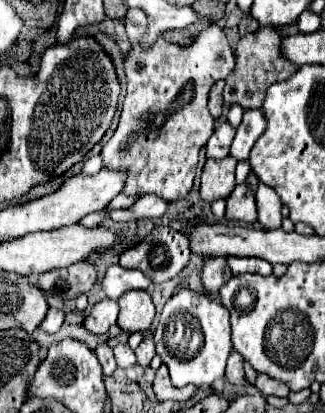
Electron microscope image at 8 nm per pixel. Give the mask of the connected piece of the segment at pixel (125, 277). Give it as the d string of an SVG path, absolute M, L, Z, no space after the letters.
M113 264L103 278L103 290L113 300L129 290L147 290L149 286L151 280L141 270L125 270L119 264Z

